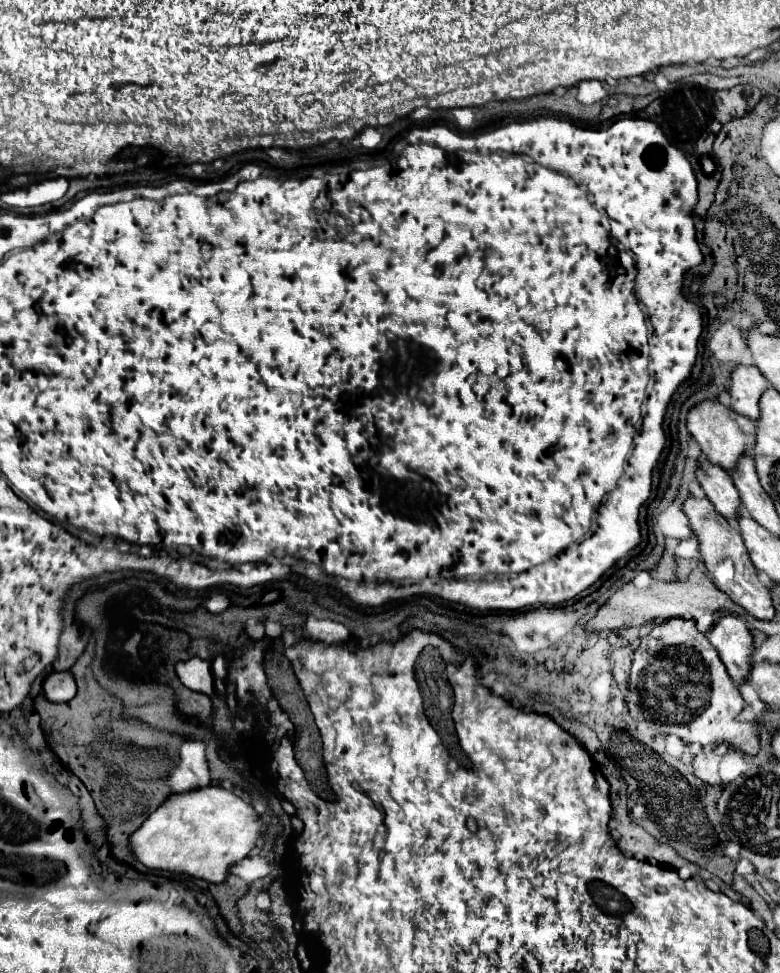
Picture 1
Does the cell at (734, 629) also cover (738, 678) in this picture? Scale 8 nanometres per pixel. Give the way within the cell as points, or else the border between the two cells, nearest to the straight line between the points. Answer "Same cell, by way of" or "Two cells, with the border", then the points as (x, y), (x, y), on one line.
Same cell, by way of (740, 636), (742, 672)

